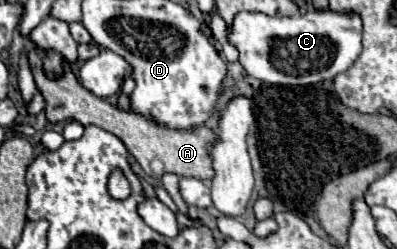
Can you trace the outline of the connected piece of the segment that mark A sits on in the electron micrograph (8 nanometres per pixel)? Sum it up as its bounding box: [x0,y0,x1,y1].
[28,50,214,180]

